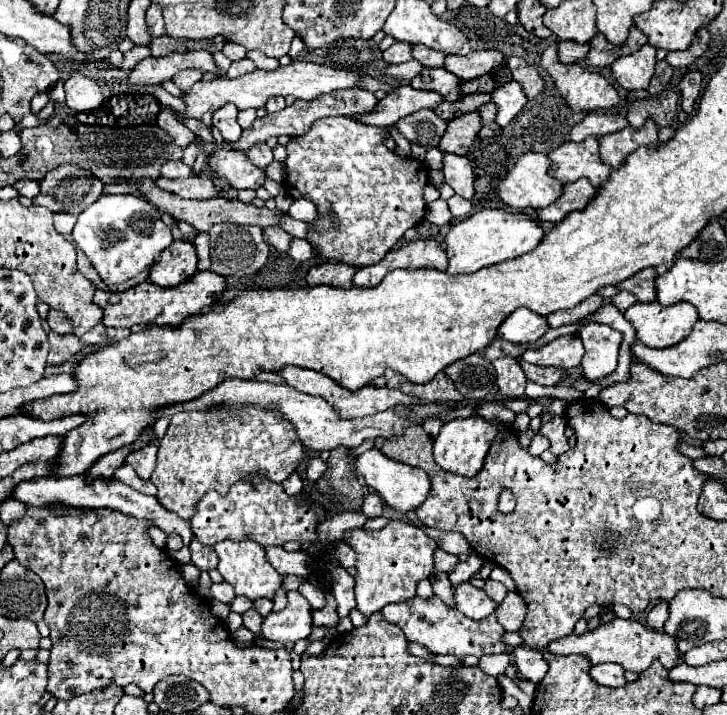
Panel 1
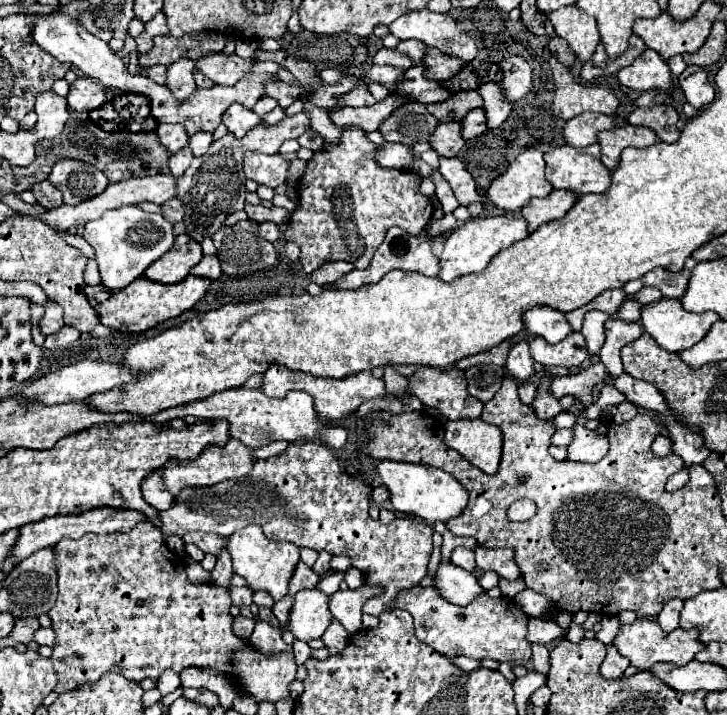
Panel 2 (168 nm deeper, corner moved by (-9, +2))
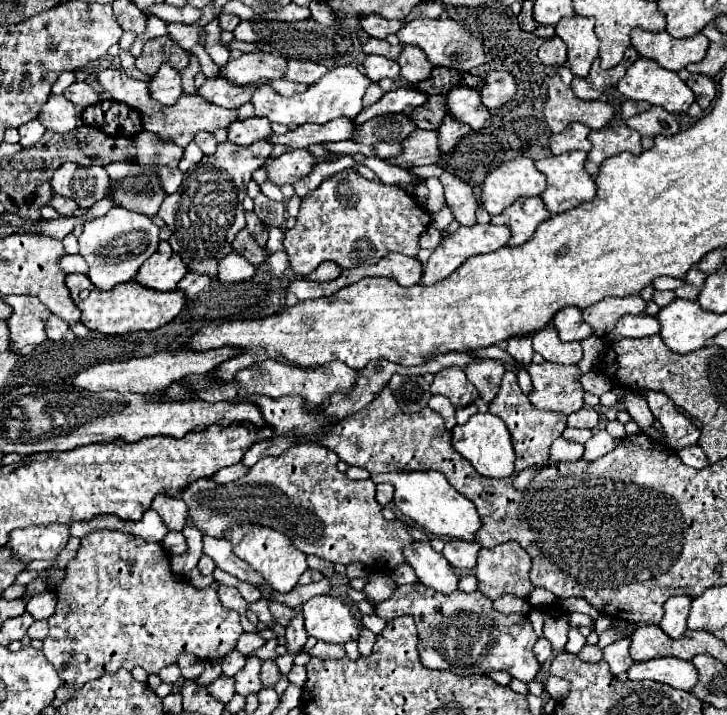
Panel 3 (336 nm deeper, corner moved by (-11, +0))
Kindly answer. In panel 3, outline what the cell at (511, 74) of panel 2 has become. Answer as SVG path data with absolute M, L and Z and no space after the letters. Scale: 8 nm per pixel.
M490 71L484 87L480 89L482 103L488 109L498 109L506 105L516 95L516 79L508 71Z

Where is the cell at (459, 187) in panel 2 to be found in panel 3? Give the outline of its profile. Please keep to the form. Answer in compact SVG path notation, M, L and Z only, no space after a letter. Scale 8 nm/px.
M444 171L440 175L440 181L444 185L444 195L446 195L446 205L452 209L456 221L460 225L474 225L476 223L476 217L474 217L474 211L478 207L478 201L474 197L474 191L472 187L462 181L460 177Z

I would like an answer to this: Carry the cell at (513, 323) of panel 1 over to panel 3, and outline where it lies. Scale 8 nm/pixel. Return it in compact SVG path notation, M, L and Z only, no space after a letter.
M578 307L560 309L552 319L552 327L558 331L558 335L560 335L560 339L564 343L566 341L582 341L582 339L586 339L586 337L590 337L594 333L584 323Z

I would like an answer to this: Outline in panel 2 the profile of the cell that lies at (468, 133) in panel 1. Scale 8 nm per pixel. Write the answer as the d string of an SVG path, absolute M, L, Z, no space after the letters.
M438 123L428 143L440 157L452 157L452 151L460 151L464 147L464 139L460 137L460 123Z

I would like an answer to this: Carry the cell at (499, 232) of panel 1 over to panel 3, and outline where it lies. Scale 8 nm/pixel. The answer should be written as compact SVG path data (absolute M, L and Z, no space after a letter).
M472 225L472 227L460 227L456 233L448 235L448 239L436 247L436 251L432 253L430 261L424 267L424 275L422 275L422 285L436 285L438 281L450 277L460 265L464 265L464 261L468 261L474 255L482 255L482 253L490 253L496 251L500 247L504 247L510 239L510 229L504 225Z

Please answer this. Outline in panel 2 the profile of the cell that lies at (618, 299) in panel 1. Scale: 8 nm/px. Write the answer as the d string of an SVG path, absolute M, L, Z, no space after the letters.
M642 287L636 295L634 295L636 301L640 301L642 305L648 305L648 303L654 303L654 301L660 301L662 299L662 293L654 287Z

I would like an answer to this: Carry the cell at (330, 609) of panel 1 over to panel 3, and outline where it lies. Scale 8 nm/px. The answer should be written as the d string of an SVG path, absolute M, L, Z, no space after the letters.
M318 641L312 649L308 649L308 655L320 657L320 659L340 659L340 657L346 657L342 645L330 645L330 643L326 645L322 641Z

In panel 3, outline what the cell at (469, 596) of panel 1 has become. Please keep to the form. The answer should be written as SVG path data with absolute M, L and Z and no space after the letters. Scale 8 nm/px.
M416 543L404 549L408 565L414 567L422 585L438 589L440 593L454 593L458 589L460 575L454 573L442 553L436 553L428 543Z

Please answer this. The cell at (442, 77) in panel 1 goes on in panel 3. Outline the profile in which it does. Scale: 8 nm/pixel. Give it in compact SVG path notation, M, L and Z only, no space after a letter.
M404 85L404 87L398 87L398 89L392 89L388 93L384 93L384 97L380 101L376 101L372 107L366 107L362 109L356 117L354 117L354 123L362 125L364 121L368 121L370 117L376 117L376 115L386 115L386 113L406 113L414 107L420 107L428 101L428 95L418 91L416 87L412 85Z

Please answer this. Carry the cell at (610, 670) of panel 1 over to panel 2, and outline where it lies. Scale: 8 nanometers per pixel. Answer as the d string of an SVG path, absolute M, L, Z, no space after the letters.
M612 643L606 645L606 649L608 649L608 653L606 653L606 659L604 659L602 667L600 667L602 677L606 677L606 679L620 679L620 677L624 677L624 669L630 665L628 659L622 657Z

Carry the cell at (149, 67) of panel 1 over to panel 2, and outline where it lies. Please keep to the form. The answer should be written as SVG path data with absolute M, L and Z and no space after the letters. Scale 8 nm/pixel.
M214 53L214 55L208 55L206 59L196 61L196 67L218 85L238 83L246 73L250 73L252 65L254 65L254 59L240 59L238 55L226 57L224 53Z

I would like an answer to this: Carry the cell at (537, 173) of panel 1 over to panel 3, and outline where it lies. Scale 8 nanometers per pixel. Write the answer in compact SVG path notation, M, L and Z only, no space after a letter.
M516 157L492 171L482 185L482 207L490 215L502 213L518 197L542 195L546 177L530 157Z

